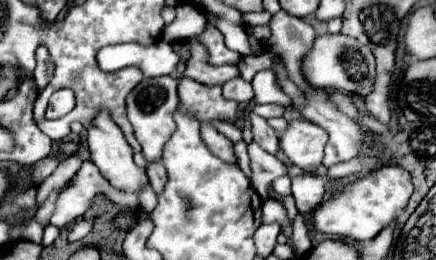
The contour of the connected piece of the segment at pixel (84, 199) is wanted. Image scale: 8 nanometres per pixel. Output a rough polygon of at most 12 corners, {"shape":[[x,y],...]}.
{"shape":[[90,160],[58,196],[50,225],[84,215],[94,195],[138,207],[136,193],[113,188]]}

